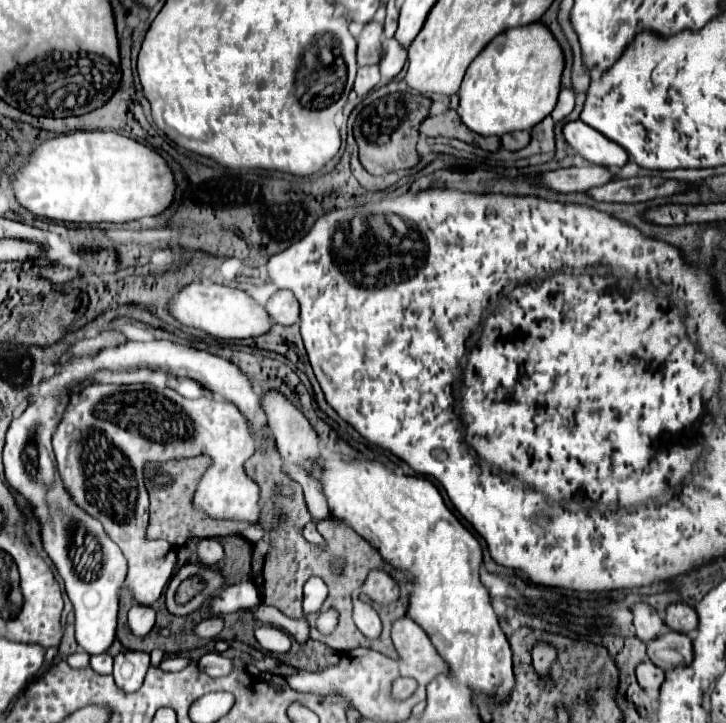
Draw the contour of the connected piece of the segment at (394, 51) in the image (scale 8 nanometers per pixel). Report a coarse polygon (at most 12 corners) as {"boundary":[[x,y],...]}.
{"boundary":[[394,38],[384,40],[380,72],[394,80],[402,70],[408,50]]}

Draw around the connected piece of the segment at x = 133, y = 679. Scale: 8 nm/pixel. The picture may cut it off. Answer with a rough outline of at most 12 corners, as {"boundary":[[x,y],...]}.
{"boundary":[[150,654],[114,656],[114,680],[136,692],[150,666]]}

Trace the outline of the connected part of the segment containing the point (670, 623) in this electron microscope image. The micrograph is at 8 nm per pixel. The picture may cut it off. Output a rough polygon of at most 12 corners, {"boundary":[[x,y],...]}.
{"boundary":[[670,604],[666,626],[692,634],[698,614],[688,604]]}

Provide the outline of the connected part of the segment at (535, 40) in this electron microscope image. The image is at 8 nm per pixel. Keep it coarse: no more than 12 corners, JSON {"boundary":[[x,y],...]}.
{"boundary":[[542,22],[470,64],[458,114],[482,136],[556,106],[564,52]]}

